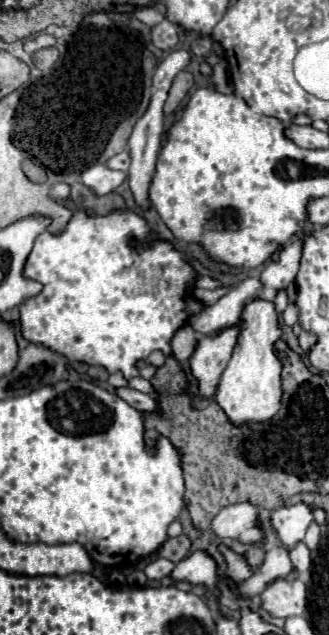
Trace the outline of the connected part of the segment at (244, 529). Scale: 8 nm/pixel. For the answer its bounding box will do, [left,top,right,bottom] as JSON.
[212,504,264,544]

